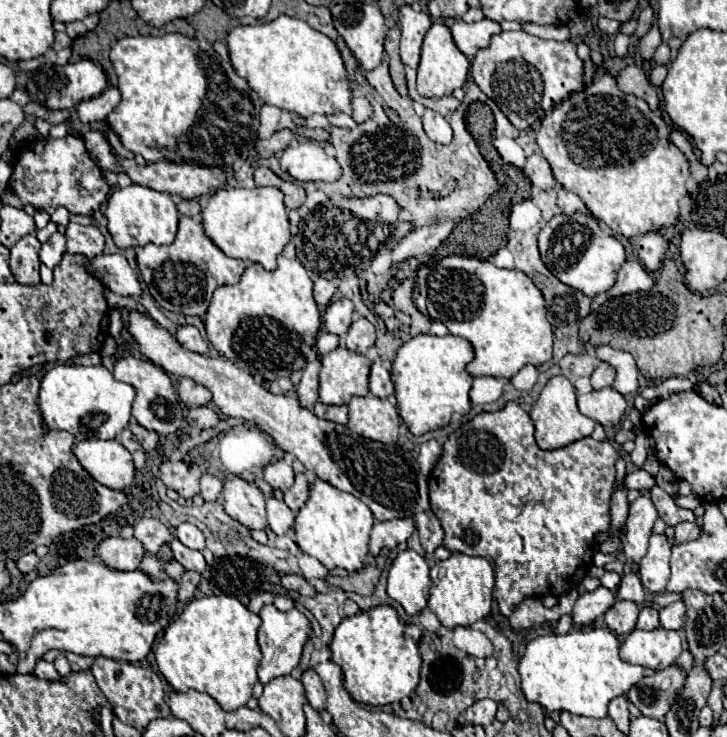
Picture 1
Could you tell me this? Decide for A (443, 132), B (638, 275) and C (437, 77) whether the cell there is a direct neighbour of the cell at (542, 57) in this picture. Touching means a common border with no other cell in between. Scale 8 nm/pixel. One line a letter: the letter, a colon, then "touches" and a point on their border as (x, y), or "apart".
A: apart
B: apart
C: touches (468, 70)

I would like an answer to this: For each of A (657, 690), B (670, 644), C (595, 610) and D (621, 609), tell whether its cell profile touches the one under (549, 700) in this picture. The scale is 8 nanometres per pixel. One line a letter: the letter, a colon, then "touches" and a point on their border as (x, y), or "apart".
A: touches (635, 684)
B: touches (626, 660)
C: touches (582, 627)
D: touches (612, 631)

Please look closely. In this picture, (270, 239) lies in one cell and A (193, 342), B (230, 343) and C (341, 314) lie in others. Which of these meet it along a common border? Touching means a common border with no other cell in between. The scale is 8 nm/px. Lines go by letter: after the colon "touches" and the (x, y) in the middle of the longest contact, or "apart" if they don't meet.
A: apart
B: touches (266, 268)
C: apart

